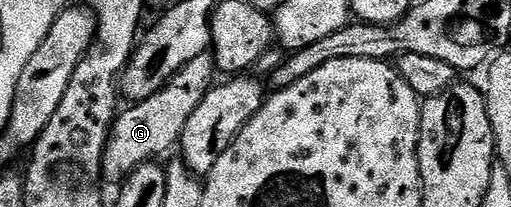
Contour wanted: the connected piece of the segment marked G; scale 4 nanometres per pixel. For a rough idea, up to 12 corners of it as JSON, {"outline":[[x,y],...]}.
{"outline":[[211,51],[162,90],[123,109],[104,148],[103,179],[179,145],[218,69]]}

